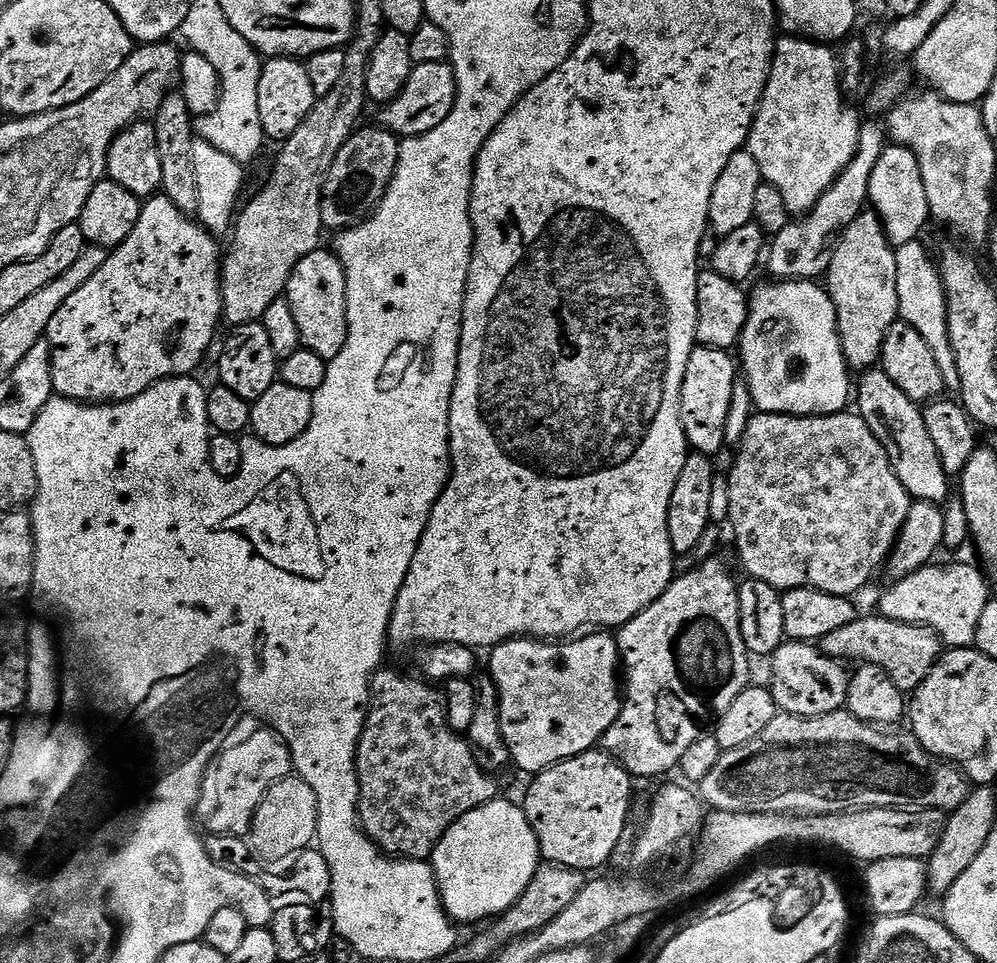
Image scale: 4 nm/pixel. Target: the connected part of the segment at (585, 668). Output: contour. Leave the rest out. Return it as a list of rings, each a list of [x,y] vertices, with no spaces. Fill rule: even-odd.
[[[592,630],[567,642],[513,638],[495,646],[490,676],[495,680],[496,692],[500,695],[502,738],[513,765],[516,763],[524,772],[539,774],[563,760],[593,751],[603,741],[606,730],[614,726],[622,707],[622,648],[615,635],[604,630]]]

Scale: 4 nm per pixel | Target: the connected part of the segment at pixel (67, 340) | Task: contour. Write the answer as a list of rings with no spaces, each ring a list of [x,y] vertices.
[[[152,198],[140,209],[140,217],[134,230],[123,240],[118,247],[108,252],[108,260],[100,267],[98,274],[90,278],[70,298],[64,300],[63,306],[50,318],[50,326],[46,339],[52,351],[52,391],[57,397],[65,400],[79,400],[81,402],[95,402],[106,404],[121,400],[133,400],[150,386],[160,380],[167,380],[174,376],[192,376],[195,368],[204,360],[212,339],[216,336],[216,327],[222,324],[222,285],[220,283],[220,270],[222,267],[222,252],[216,248],[192,248],[196,244],[197,225],[191,224],[189,217],[181,212],[174,202],[167,198]]]

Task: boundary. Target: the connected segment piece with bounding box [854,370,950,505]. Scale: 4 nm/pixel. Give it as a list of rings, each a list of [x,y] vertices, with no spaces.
[[[868,370],[861,376],[864,377],[858,380],[854,388],[855,407],[878,442],[882,442],[894,474],[898,474],[898,482],[902,482],[913,501],[925,500],[943,505],[950,496],[950,477],[938,458],[938,450],[934,450],[934,438],[930,438],[930,430],[926,430],[921,405],[906,398],[906,394],[902,394],[902,390],[898,390],[898,386],[894,386],[894,382],[890,382],[882,370]]]

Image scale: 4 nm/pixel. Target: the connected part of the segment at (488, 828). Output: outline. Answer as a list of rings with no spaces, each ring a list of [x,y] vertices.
[[[504,799],[491,800],[489,804],[470,810],[470,814],[462,814],[462,818],[458,818],[458,822],[454,822],[450,830],[446,830],[446,834],[432,851],[430,863],[432,871],[436,873],[436,885],[440,887],[440,901],[443,902],[449,917],[461,925],[476,924],[479,920],[488,922],[514,908],[528,891],[536,871],[540,869],[542,857],[538,838],[523,807],[519,803],[511,804]]]

